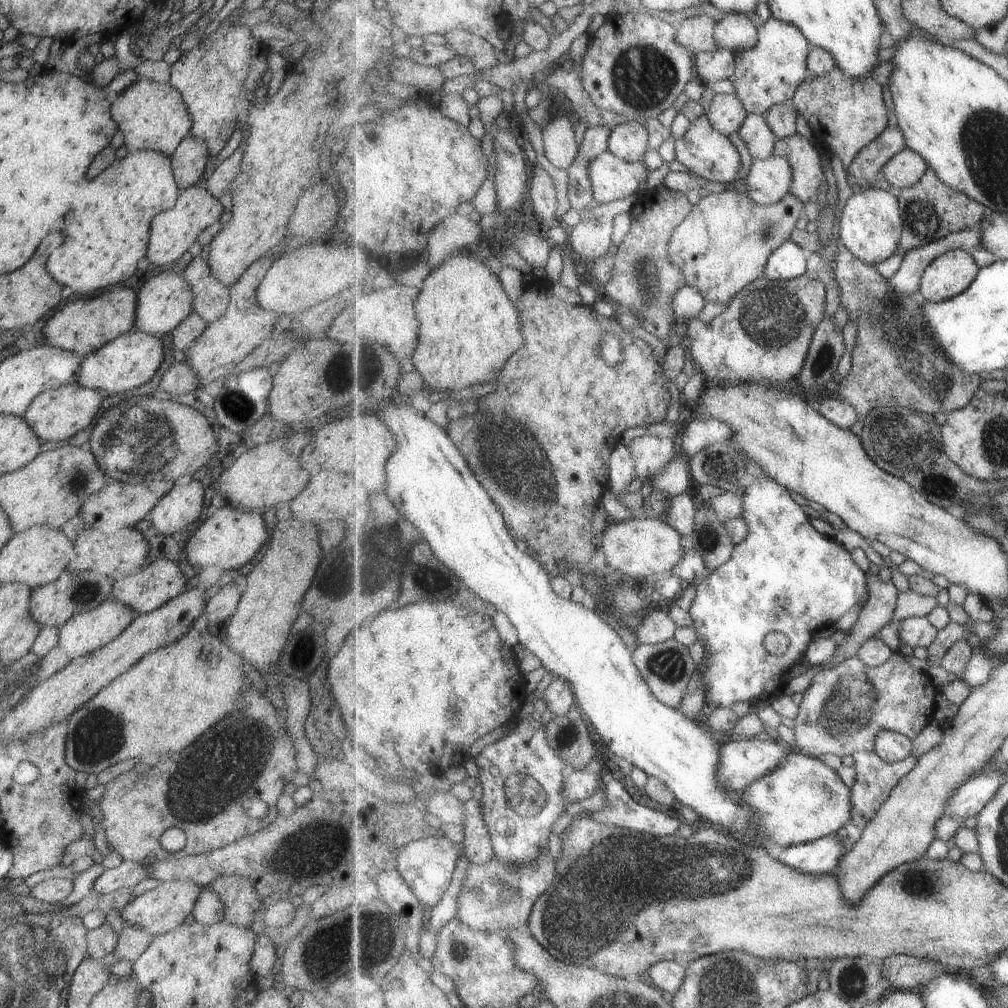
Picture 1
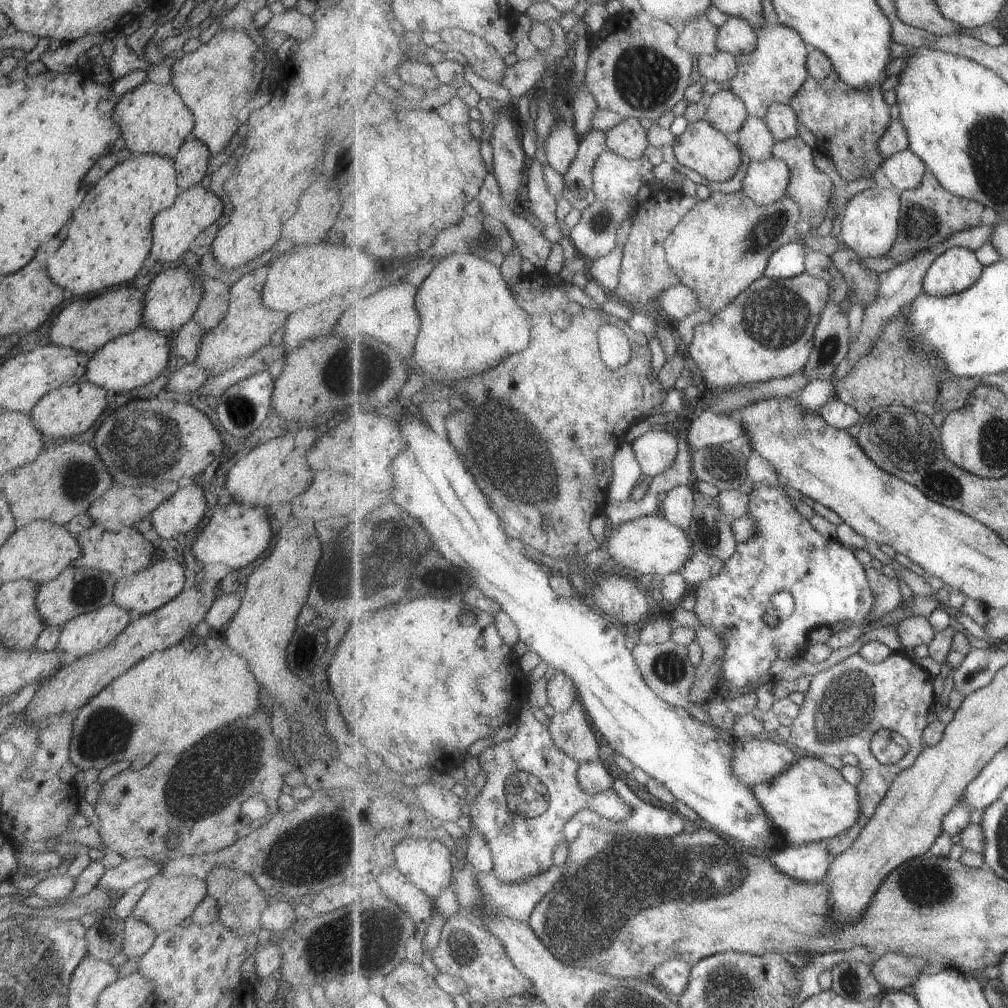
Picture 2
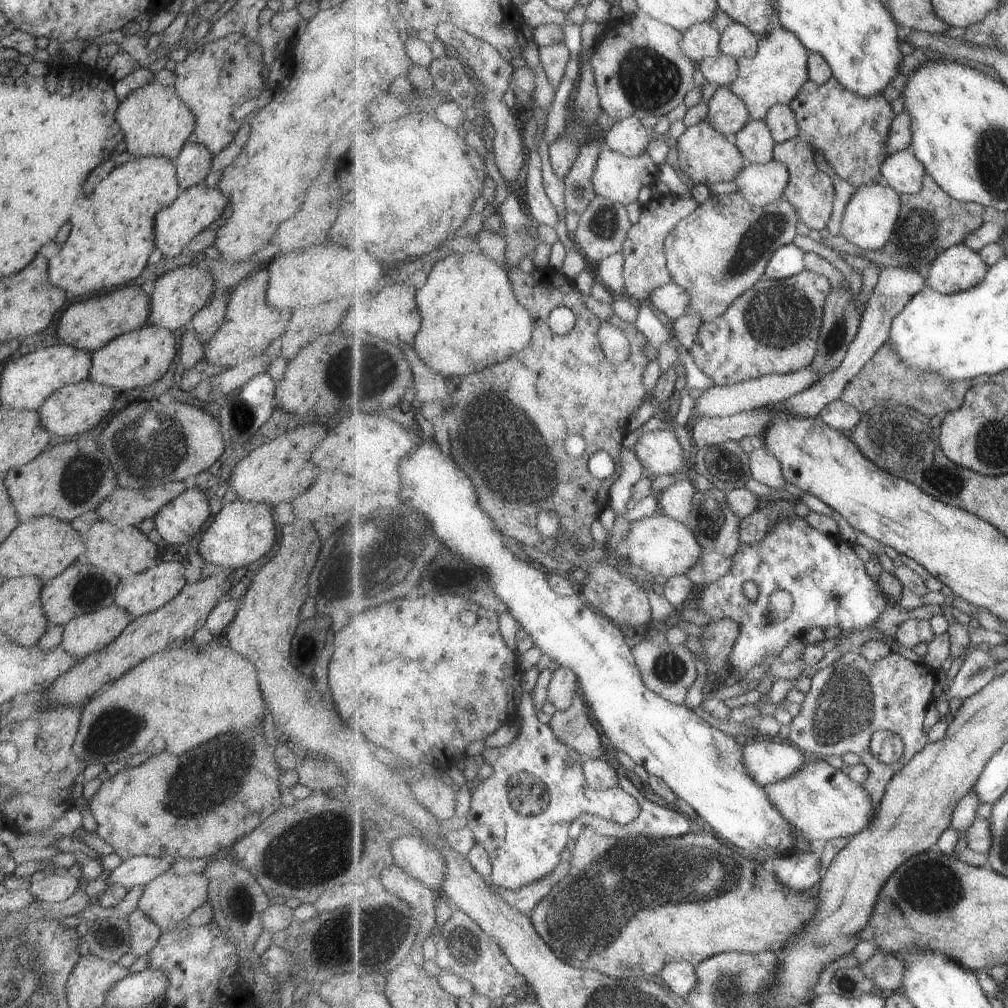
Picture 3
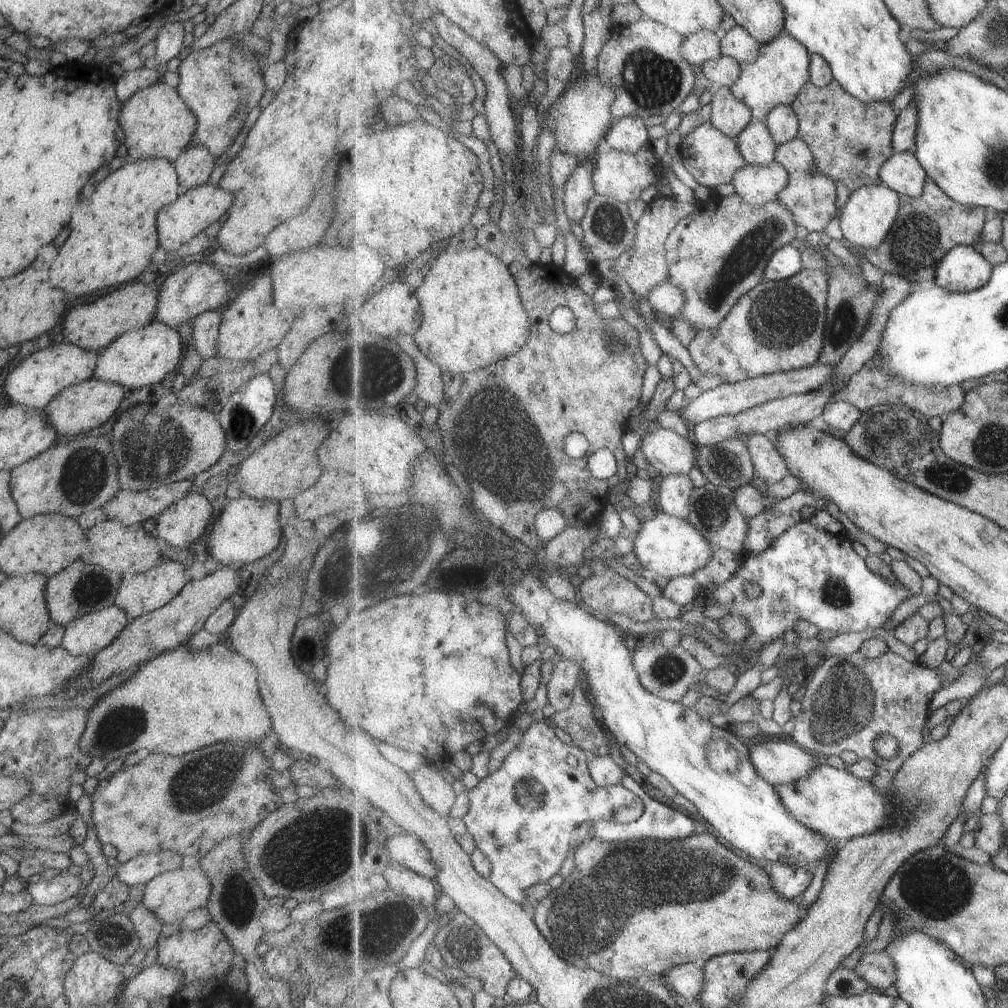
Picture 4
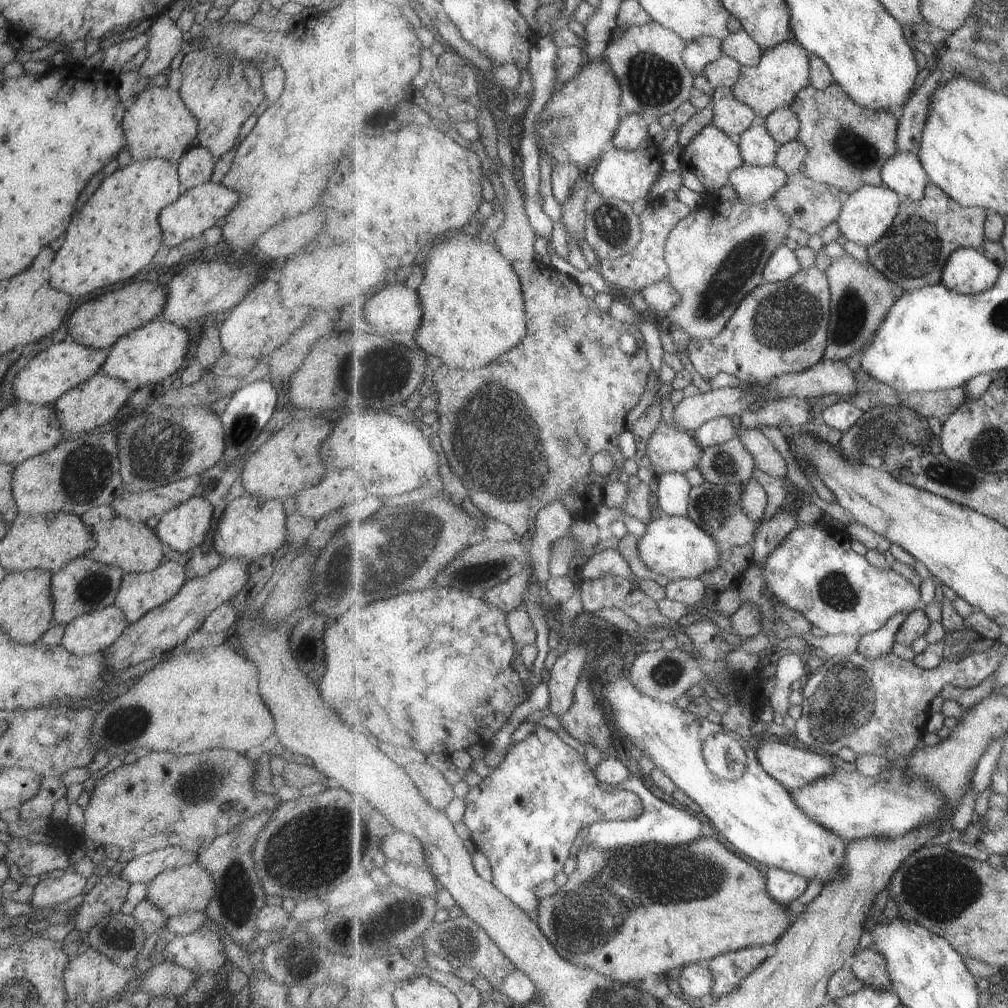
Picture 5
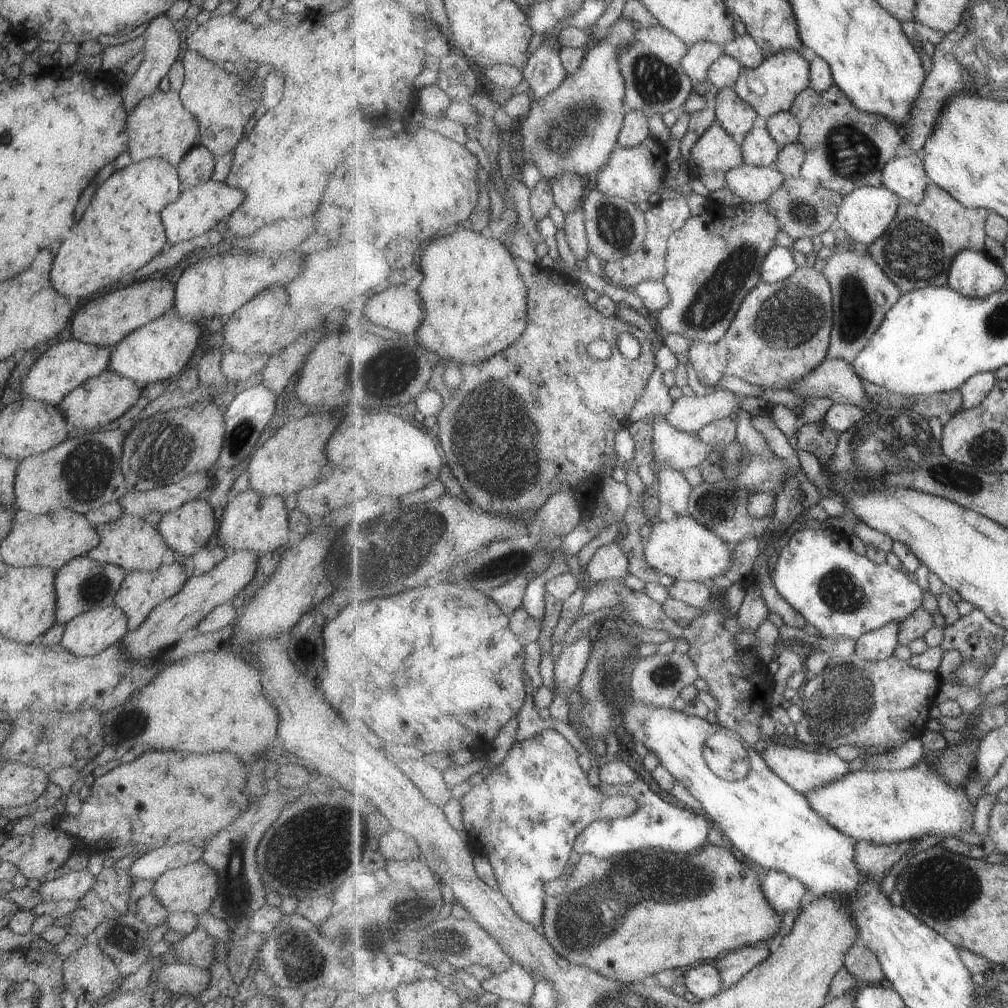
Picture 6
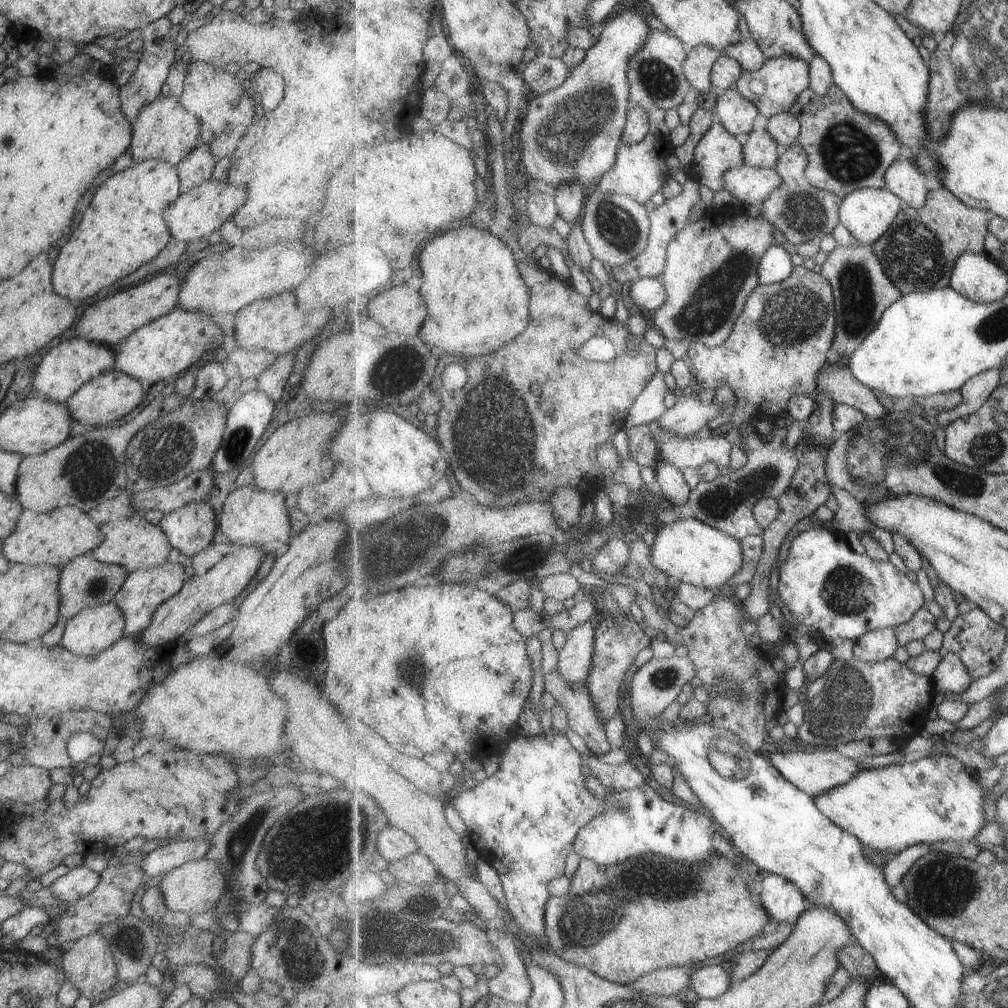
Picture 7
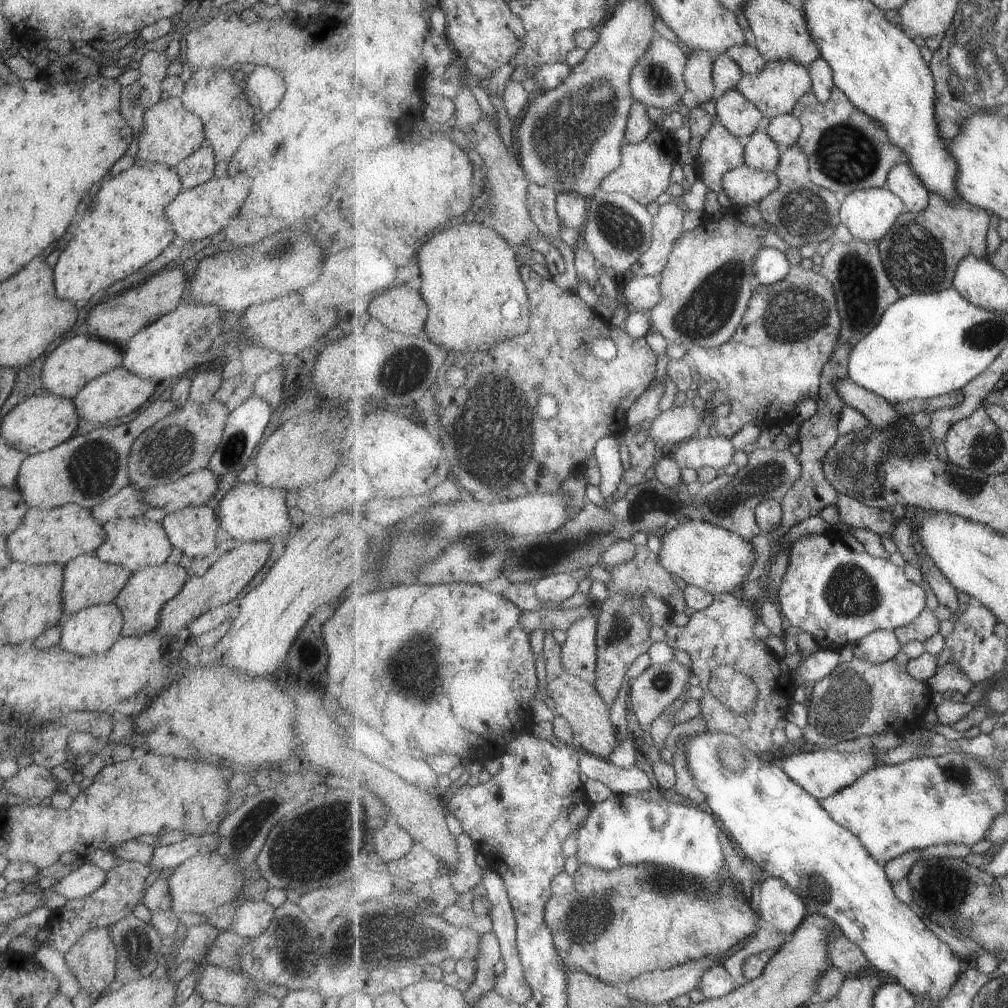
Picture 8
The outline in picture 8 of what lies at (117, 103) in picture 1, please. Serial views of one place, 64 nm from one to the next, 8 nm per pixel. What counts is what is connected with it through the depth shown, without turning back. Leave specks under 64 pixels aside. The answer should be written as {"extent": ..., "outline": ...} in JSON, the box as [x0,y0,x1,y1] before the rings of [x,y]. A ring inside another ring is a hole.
{"extent":[136,97,206,168],"outline":[[[169,97],[167,100],[160,100],[144,112],[144,126],[140,128],[138,134],[136,161],[141,164],[146,162],[168,164],[174,168],[179,162],[196,152],[204,142],[206,140],[202,119],[184,108],[181,97]]]}

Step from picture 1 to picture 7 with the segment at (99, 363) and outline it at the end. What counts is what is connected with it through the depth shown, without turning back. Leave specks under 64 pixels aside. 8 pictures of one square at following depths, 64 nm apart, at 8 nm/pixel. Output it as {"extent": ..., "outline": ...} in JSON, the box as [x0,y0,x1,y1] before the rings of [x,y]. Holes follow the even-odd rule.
{"extent":[112,307,220,386],"outline":[[[176,307],[168,314],[137,328],[126,340],[120,344],[112,346],[112,350],[116,353],[115,369],[118,372],[123,372],[139,380],[140,384],[151,386],[160,380],[172,381],[177,374],[182,374],[186,368],[190,368],[194,362],[206,352],[214,350],[218,346],[220,339],[219,329],[215,323],[215,317],[211,314],[202,314],[202,312],[186,312],[183,308]]]}

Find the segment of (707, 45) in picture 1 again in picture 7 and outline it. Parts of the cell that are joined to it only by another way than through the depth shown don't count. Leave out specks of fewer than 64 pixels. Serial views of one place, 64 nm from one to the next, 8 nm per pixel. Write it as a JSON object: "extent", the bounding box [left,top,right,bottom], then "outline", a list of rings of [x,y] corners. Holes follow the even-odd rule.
{"extent":[685,44,723,92],"outline":[[[704,44],[690,49],[685,72],[696,90],[699,92],[717,90],[712,80],[712,70],[722,55],[723,51]]]}

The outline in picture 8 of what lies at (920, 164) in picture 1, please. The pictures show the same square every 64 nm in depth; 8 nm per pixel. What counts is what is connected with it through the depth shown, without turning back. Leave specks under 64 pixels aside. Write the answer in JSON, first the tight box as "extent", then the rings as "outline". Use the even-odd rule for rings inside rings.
{"extent":[888,163,931,212],"outline":[[[900,163],[889,176],[888,187],[904,199],[908,210],[924,212],[931,203],[931,189],[916,174],[911,163]]]}

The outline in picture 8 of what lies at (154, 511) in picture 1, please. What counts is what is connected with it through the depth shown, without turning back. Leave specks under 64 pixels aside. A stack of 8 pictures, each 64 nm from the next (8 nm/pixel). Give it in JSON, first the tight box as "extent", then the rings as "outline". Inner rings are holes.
{"extent":[161,505,220,559],"outline":[[[208,505],[167,513],[161,523],[173,546],[192,559],[208,556],[218,546],[220,523]]]}

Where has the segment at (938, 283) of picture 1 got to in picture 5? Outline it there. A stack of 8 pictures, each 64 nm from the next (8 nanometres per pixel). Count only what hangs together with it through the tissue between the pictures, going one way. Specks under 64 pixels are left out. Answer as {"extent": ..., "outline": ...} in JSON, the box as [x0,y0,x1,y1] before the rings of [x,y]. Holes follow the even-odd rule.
{"extent":[942,248,1002,294],"outline":[[[959,248],[944,270],[942,283],[960,294],[980,294],[992,290],[998,284],[1002,268],[982,250]]]}

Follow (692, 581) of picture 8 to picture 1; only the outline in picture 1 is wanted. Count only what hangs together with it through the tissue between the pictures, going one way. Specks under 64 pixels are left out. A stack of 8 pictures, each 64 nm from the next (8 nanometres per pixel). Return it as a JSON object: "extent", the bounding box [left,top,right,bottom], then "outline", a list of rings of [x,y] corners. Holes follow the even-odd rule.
{"extent":[596,514,689,586],"outline":[[[640,514],[622,522],[611,522],[607,526],[604,535],[598,534],[598,538],[596,539],[598,539],[598,548],[602,550],[604,554],[608,555],[608,560],[610,560],[616,568],[624,570],[626,574],[635,576],[635,578],[638,579],[642,578],[643,586],[643,582],[648,576],[660,574],[660,576],[665,577],[672,573],[672,570],[676,568],[676,564],[680,564],[680,562],[684,560],[686,550],[689,549],[689,546],[684,544],[684,538],[685,536],[682,536],[682,534],[667,521],[667,518],[655,519]]]}

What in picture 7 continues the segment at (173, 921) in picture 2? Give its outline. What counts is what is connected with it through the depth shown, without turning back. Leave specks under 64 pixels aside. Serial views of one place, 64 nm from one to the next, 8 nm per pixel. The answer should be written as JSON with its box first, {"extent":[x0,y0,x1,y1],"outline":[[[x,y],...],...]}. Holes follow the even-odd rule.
{"extent":[158,857,226,918],"outline":[[[202,857],[198,860],[187,860],[182,866],[167,872],[158,884],[158,888],[160,888],[169,910],[186,913],[194,918],[202,912],[216,914],[216,904],[222,898],[226,884],[224,884],[224,872],[222,872],[220,864]]]}

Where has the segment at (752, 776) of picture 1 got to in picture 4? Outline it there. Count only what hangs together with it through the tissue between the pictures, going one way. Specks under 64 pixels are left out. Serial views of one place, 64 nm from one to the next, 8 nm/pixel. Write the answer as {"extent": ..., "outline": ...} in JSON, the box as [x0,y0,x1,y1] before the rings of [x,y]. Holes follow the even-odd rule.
{"extent":[752,740,820,784],"outline":[[[774,740],[752,746],[752,762],[772,784],[794,784],[820,766],[818,756],[798,743]]]}

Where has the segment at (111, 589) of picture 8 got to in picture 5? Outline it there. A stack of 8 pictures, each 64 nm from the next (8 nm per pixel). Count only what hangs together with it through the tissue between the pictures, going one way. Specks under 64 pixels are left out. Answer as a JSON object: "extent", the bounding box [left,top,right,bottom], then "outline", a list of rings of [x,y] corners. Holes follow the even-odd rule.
{"extent":[50,555,125,625],"outline":[[[82,555],[71,560],[64,568],[51,576],[50,596],[52,596],[53,622],[65,625],[81,614],[114,605],[124,574],[125,572],[122,572],[120,568],[106,566],[92,560],[90,556]]]}

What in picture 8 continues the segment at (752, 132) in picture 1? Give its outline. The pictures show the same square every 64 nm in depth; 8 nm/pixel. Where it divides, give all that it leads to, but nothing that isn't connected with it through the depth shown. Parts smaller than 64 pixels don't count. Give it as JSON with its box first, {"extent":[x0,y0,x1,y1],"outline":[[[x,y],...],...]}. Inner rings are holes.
{"extent":[747,130,783,173],"outline":[[[765,130],[756,131],[747,141],[747,165],[764,172],[776,173],[783,154],[778,142]]]}

